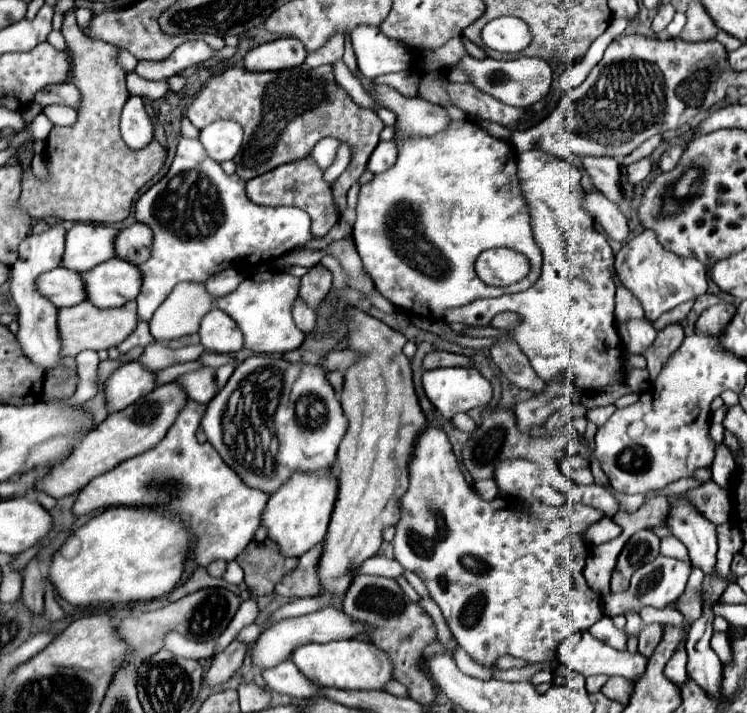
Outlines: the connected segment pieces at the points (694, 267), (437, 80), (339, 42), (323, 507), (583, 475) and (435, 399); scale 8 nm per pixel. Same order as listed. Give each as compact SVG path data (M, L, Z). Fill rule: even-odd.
M643 231L641 235L633 237L615 257L615 267L621 283L641 301L649 321L659 319L661 313L683 301L697 299L699 295L707 293L707 269L697 259L679 259L677 255L667 253L667 249L659 247L659 241L655 235L651 235L651 231Z
M423 75L421 83L419 83L419 95L423 99L427 99L429 103L437 103L437 105L451 105L449 95L441 83L441 75Z
M335 34L318 51L310 53L304 61L308 68L315 68L321 63L333 65L342 58L344 53L344 36Z
M337 465L323 471L295 471L269 499L263 511L263 525L269 529L269 539L281 547L287 557L301 557L305 551L323 541L331 521L333 505L339 491Z
M579 455L565 457L561 461L561 471L575 485L591 485L591 483L595 483L593 473L589 469L589 461L583 459L583 457L579 457Z
M439 367L431 371L423 371L423 389L429 401L447 419L451 419L459 411L469 411L476 407L484 408L493 399L491 383L473 367Z

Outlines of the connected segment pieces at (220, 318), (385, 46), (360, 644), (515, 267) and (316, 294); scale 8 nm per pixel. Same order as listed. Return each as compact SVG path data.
M217 307L203 317L199 337L209 353L237 353L243 349L243 335L235 327L235 321Z
M359 25L349 37L357 55L359 71L369 79L385 73L407 71L413 63L409 47L401 41L385 37L379 27Z
M343 639L329 643L309 643L297 647L291 653L291 661L299 667L307 679L323 687L343 687L343 689L383 689L391 679L391 661L373 643L363 639Z
M489 249L477 257L475 271L483 283L507 287L529 273L529 263L521 253L511 249Z
M313 265L309 269L309 273L305 273L301 277L301 287L299 287L299 297L309 305L309 307L317 307L317 303L329 293L331 289L331 273L321 265Z

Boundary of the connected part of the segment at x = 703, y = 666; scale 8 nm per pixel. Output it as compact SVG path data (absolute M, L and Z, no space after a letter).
M713 603L703 605L703 615L693 623L687 637L687 673L711 695L719 695L721 687L721 661L711 649L709 641L713 637Z

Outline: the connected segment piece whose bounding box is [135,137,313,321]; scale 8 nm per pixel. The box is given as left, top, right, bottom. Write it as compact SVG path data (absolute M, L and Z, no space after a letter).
M181 137L177 145L175 159L171 163L169 173L155 183L147 193L139 197L135 203L137 221L145 221L155 235L151 259L141 263L139 269L143 273L143 287L137 297L137 313L139 319L149 321L155 309L169 297L173 287L181 281L207 281L215 271L225 269L227 265L235 265L237 261L249 257L251 263L263 263L265 259L277 259L287 251L307 243L313 239L311 235L311 219L305 211L295 207L261 207L255 205L245 193L245 181L237 175L225 175L221 165L207 157L199 139Z

